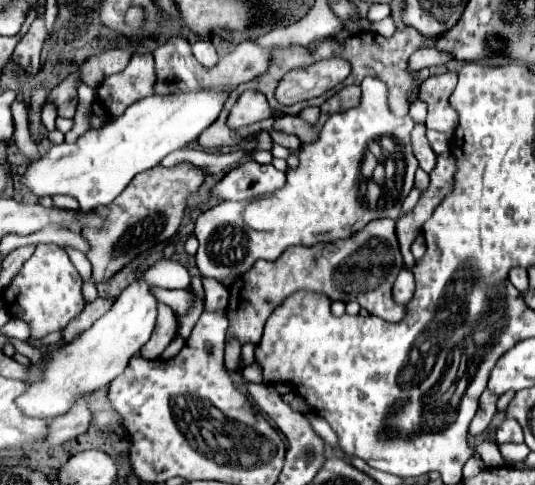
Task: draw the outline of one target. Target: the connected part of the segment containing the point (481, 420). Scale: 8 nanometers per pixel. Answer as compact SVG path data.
M484 391L480 395L480 407L470 423L470 435L480 435L484 433L484 429L490 425L494 413L496 413L496 403L498 403L498 397L492 395L490 391Z

